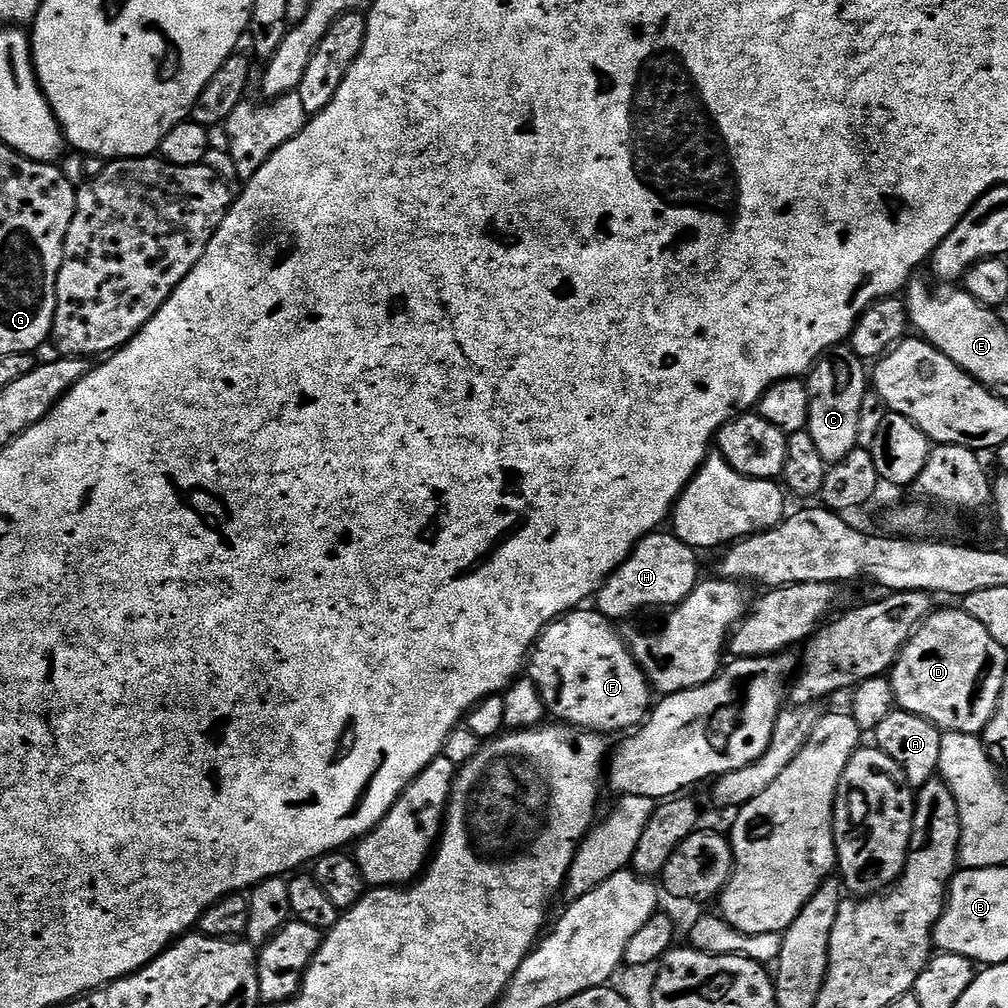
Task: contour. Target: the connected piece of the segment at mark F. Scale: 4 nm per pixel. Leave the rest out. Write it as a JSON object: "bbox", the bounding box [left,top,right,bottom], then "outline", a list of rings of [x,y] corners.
{"bbox":[526,610,654,732],"outline":[[[573,610],[555,620],[536,639],[526,665],[526,676],[538,686],[542,702],[557,721],[583,728],[585,732],[624,732],[635,730],[648,719],[653,707],[654,689],[648,683],[640,664],[632,656],[625,637],[616,633],[617,625],[602,613],[589,610]]]}

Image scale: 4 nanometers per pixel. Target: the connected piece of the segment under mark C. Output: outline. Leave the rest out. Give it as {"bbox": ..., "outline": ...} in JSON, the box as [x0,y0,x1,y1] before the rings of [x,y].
{"bbox":[806,346,870,466],"outline":[[[837,346],[812,365],[812,371],[806,376],[806,383],[810,394],[810,418],[806,431],[810,438],[814,438],[814,446],[818,449],[818,454],[822,454],[825,462],[830,466],[842,462],[846,454],[858,447],[858,414],[862,414],[862,398],[870,390],[869,369],[865,361],[859,360],[852,353],[851,347]]]}

